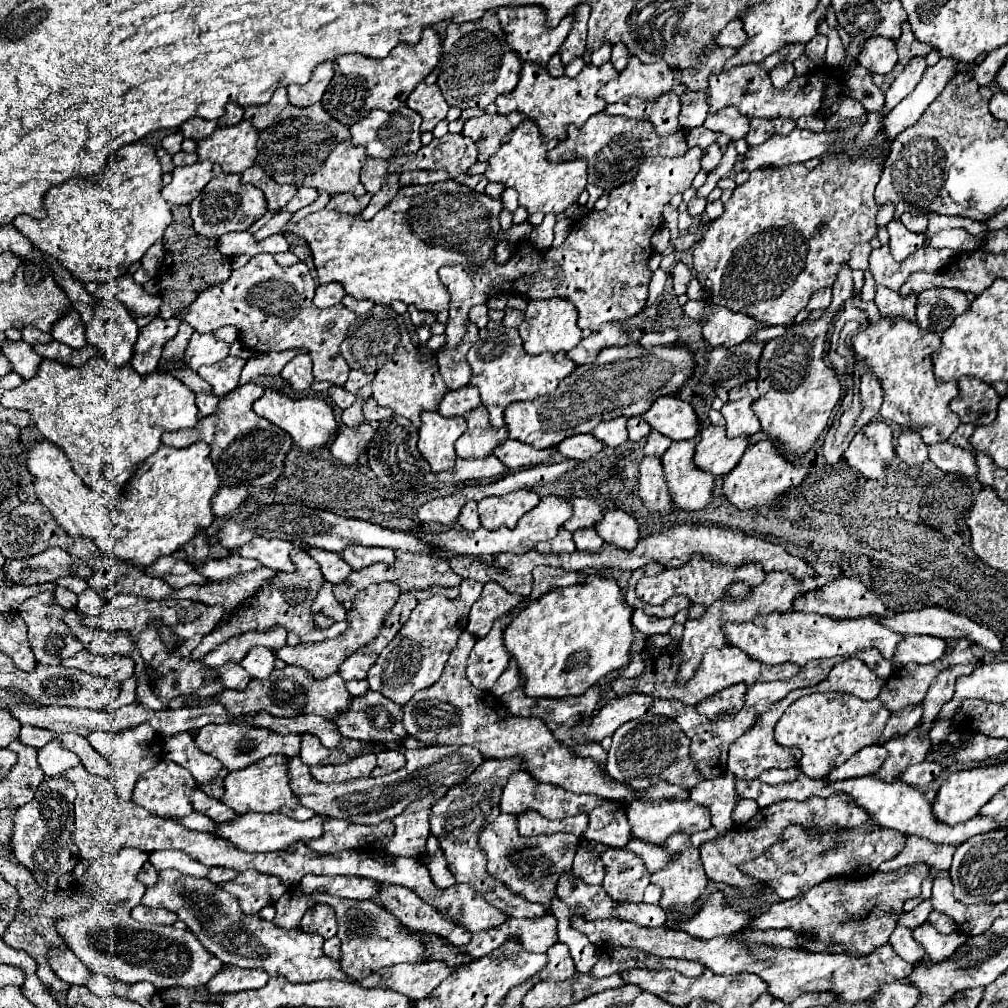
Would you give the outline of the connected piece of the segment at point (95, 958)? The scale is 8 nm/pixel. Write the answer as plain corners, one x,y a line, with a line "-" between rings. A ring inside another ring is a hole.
121,849
91,861
85,875
75,881
75,889
91,895
91,907
83,913
61,917
57,921
57,931
91,973
111,975
125,983
149,981
157,989
205,985
217,971
221,971
223,963
215,955
209,955
189,929
139,923
131,917
131,909
139,905
145,893
137,875
147,859
149,855
145,851

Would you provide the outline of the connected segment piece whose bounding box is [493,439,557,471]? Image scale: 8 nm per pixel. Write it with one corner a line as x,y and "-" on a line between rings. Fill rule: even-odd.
507,439
505,443
501,443
501,447
493,449
493,455
507,465
511,471
515,471
517,467
531,467
531,465
539,465
539,463
547,463
549,457
557,453
557,449
533,449
521,441
515,439

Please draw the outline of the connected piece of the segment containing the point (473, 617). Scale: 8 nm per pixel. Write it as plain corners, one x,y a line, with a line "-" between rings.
489,581
489,583
485,583
481,597
471,607
467,629
475,637
485,637
491,631
491,627
499,615
503,615
505,611
509,611
521,603
523,603
523,599
519,595
513,595
513,593
505,591
499,583

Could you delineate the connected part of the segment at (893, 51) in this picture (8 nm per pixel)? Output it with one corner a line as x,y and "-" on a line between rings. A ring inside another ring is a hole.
871,37
865,43
865,51
859,55
859,65
867,67
871,73
891,73
897,65
897,47
893,39

